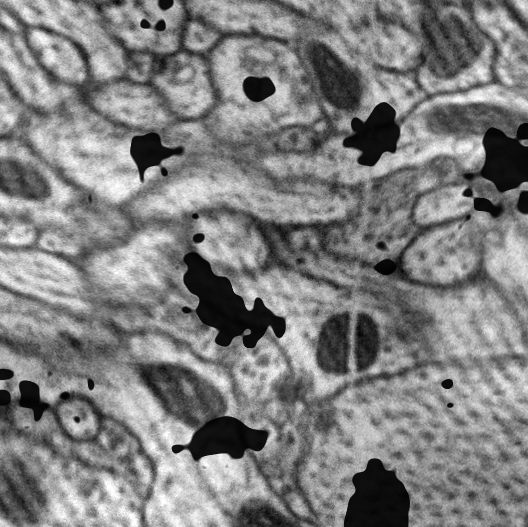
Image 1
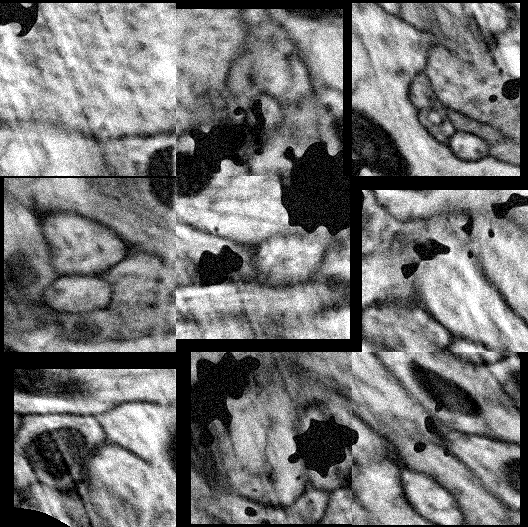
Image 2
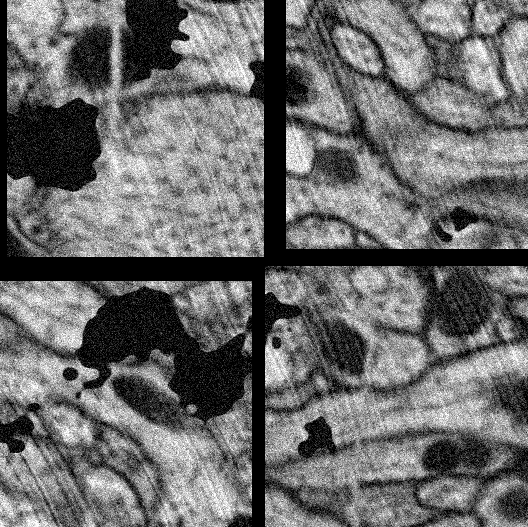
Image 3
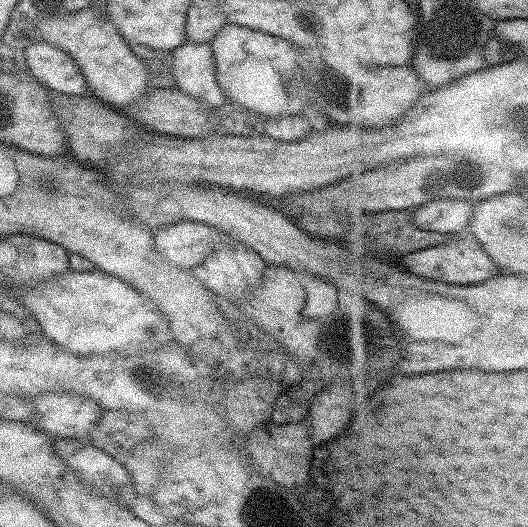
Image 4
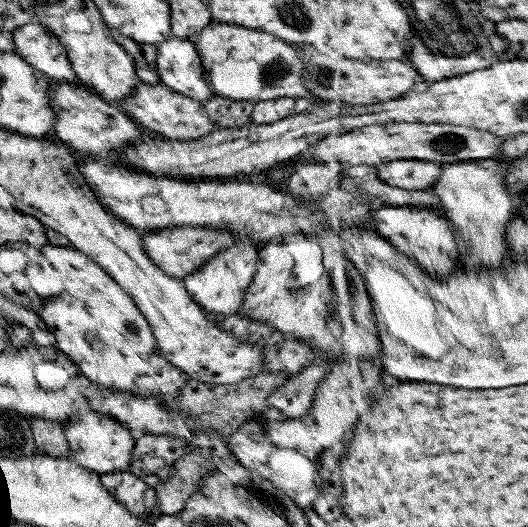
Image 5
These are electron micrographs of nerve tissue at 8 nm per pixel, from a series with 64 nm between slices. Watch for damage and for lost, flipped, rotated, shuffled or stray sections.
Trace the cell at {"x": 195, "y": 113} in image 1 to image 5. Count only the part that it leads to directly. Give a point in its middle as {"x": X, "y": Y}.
{"x": 180, "y": 66}

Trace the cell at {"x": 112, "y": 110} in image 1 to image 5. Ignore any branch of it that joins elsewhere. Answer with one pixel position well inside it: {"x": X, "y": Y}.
{"x": 160, "y": 109}

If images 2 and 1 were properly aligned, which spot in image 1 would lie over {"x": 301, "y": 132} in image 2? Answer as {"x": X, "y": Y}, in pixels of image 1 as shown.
{"x": 249, "y": 397}

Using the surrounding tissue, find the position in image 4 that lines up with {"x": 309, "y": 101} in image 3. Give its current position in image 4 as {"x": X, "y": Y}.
{"x": 5, "y": 122}

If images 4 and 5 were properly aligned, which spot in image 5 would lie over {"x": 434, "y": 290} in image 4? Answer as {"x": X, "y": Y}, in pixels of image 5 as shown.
{"x": 402, "y": 265}

